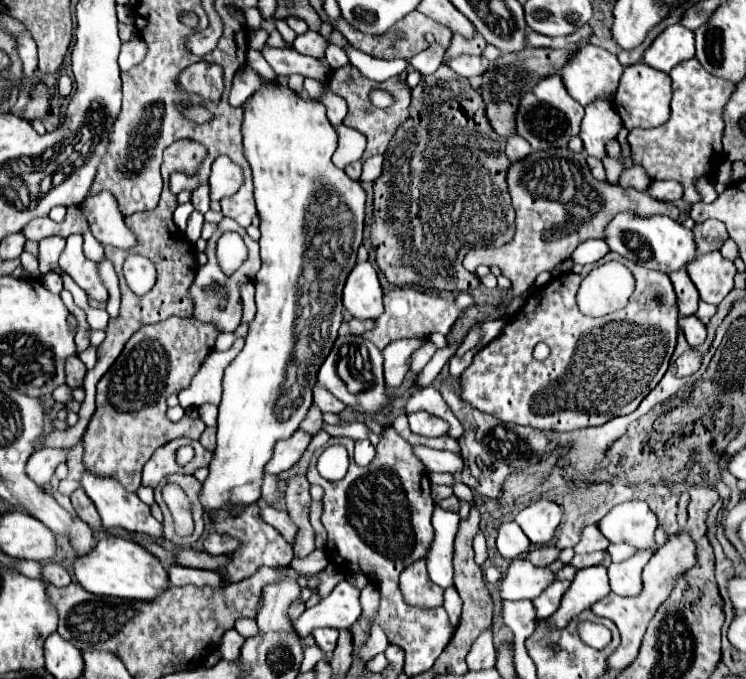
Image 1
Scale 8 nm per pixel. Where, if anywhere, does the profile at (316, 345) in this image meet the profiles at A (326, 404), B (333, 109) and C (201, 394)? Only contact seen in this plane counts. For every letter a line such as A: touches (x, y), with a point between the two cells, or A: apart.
A: touches (312, 393)
B: touches (326, 112)
C: touches (225, 370)

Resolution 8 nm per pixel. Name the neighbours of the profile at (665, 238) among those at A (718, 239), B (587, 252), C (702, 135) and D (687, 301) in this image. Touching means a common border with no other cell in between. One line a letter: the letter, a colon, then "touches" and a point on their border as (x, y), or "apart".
A: touches (694, 241)
B: touches (607, 244)
C: apart
D: touches (676, 269)

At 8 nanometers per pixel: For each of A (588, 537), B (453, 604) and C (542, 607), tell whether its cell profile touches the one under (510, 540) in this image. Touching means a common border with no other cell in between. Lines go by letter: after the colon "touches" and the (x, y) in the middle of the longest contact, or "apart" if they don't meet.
A: apart
B: apart
C: apart

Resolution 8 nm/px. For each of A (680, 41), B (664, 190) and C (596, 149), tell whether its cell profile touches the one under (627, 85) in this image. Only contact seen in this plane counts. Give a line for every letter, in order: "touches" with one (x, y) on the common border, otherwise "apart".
A: touches (654, 67)
B: apart
C: touches (617, 112)

